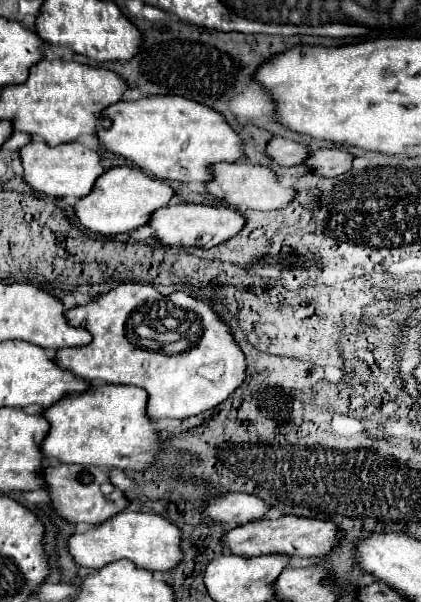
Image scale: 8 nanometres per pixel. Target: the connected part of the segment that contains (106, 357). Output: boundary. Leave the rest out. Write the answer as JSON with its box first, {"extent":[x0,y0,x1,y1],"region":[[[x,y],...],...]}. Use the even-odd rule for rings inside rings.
{"extent":[57,283,247,419],"region":[[[123,283],[89,305],[67,311],[67,321],[75,327],[85,327],[91,331],[93,341],[83,347],[67,347],[57,351],[57,363],[77,377],[95,384],[143,387],[149,393],[151,407],[147,411],[151,419],[185,419],[209,411],[229,399],[245,381],[247,361],[241,347],[235,343],[229,325],[213,311],[209,303],[187,295],[185,291],[161,295],[151,285]],[[155,299],[167,299],[167,303],[175,303],[175,307],[183,307],[183,311],[195,311],[195,315],[199,315],[205,331],[195,347],[177,355],[165,355],[149,351],[131,341],[127,327],[151,323],[153,317],[147,313],[147,303],[155,303]]]}

